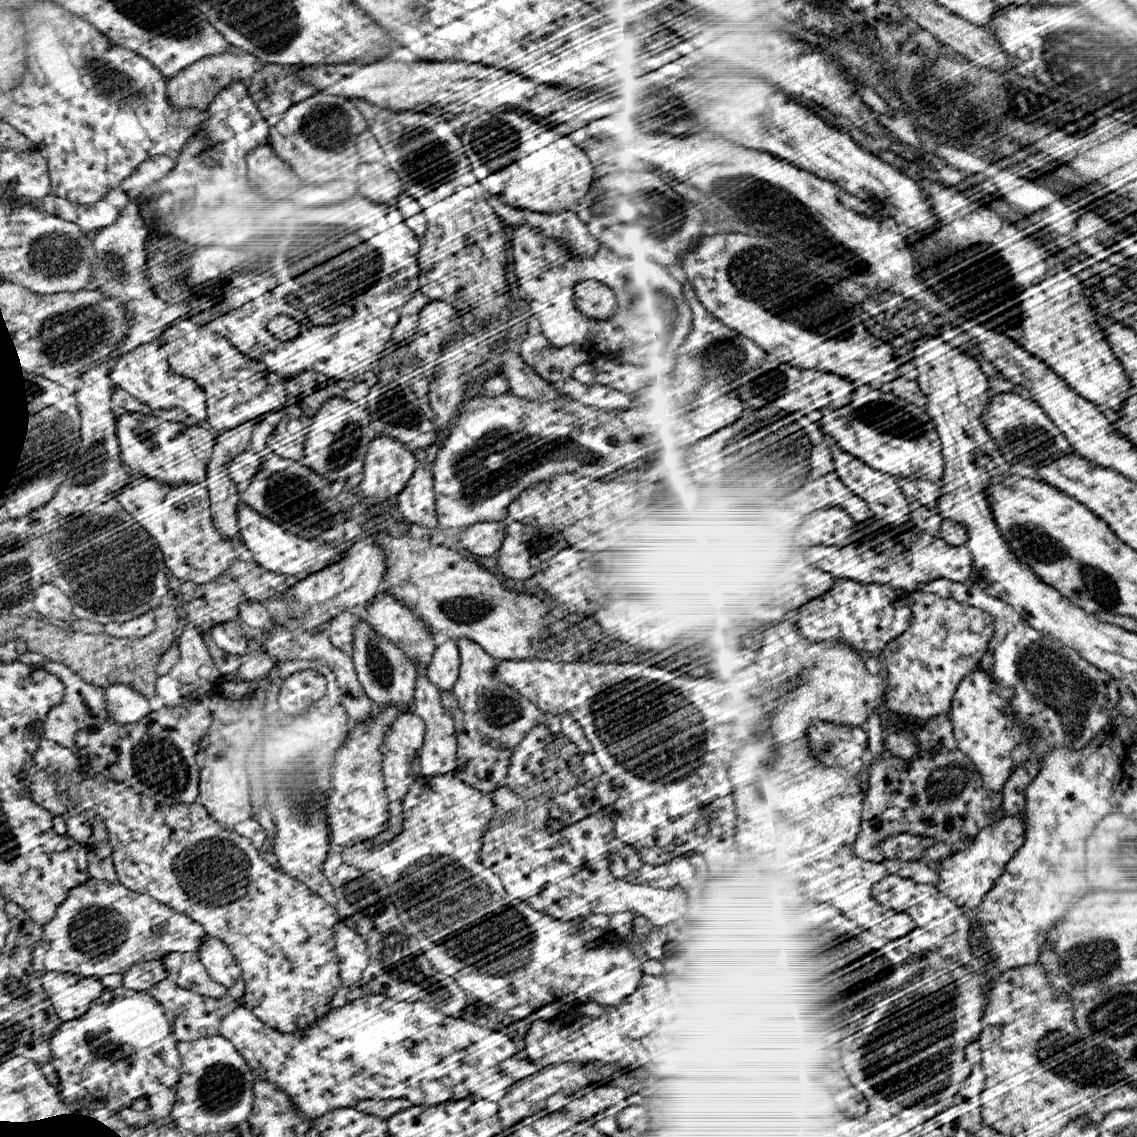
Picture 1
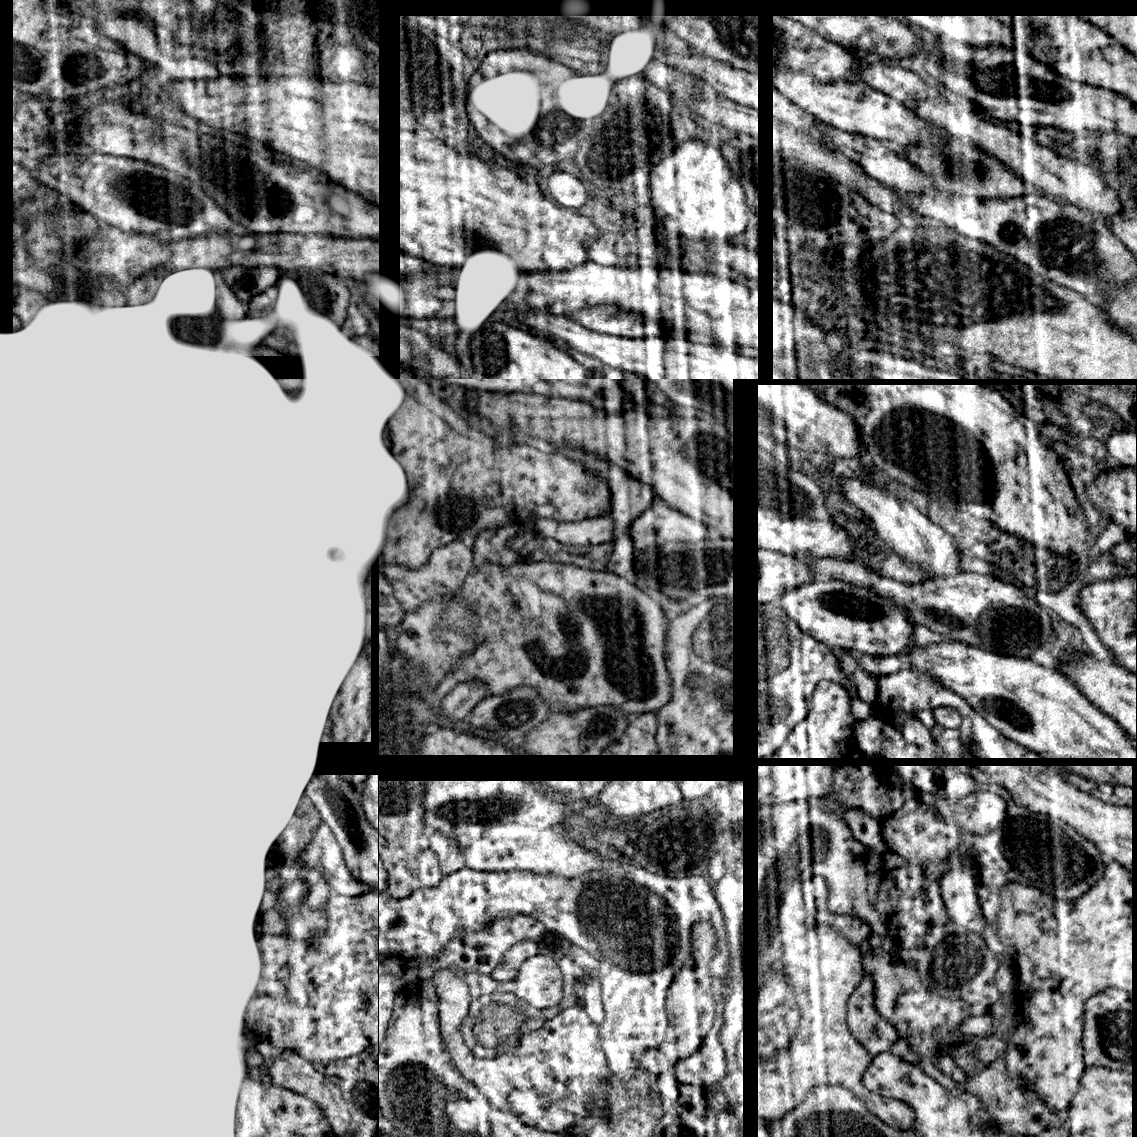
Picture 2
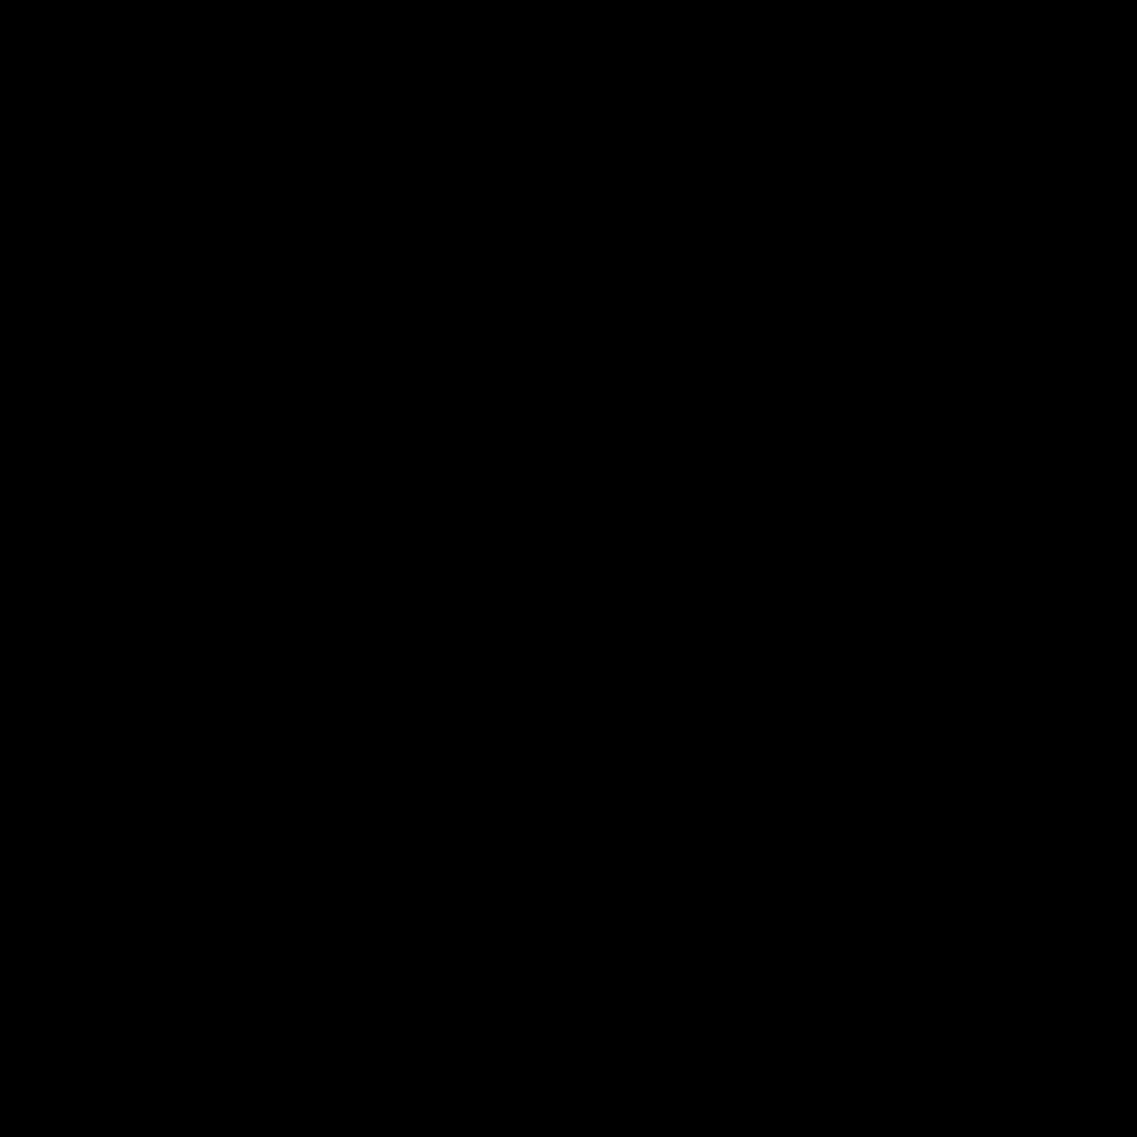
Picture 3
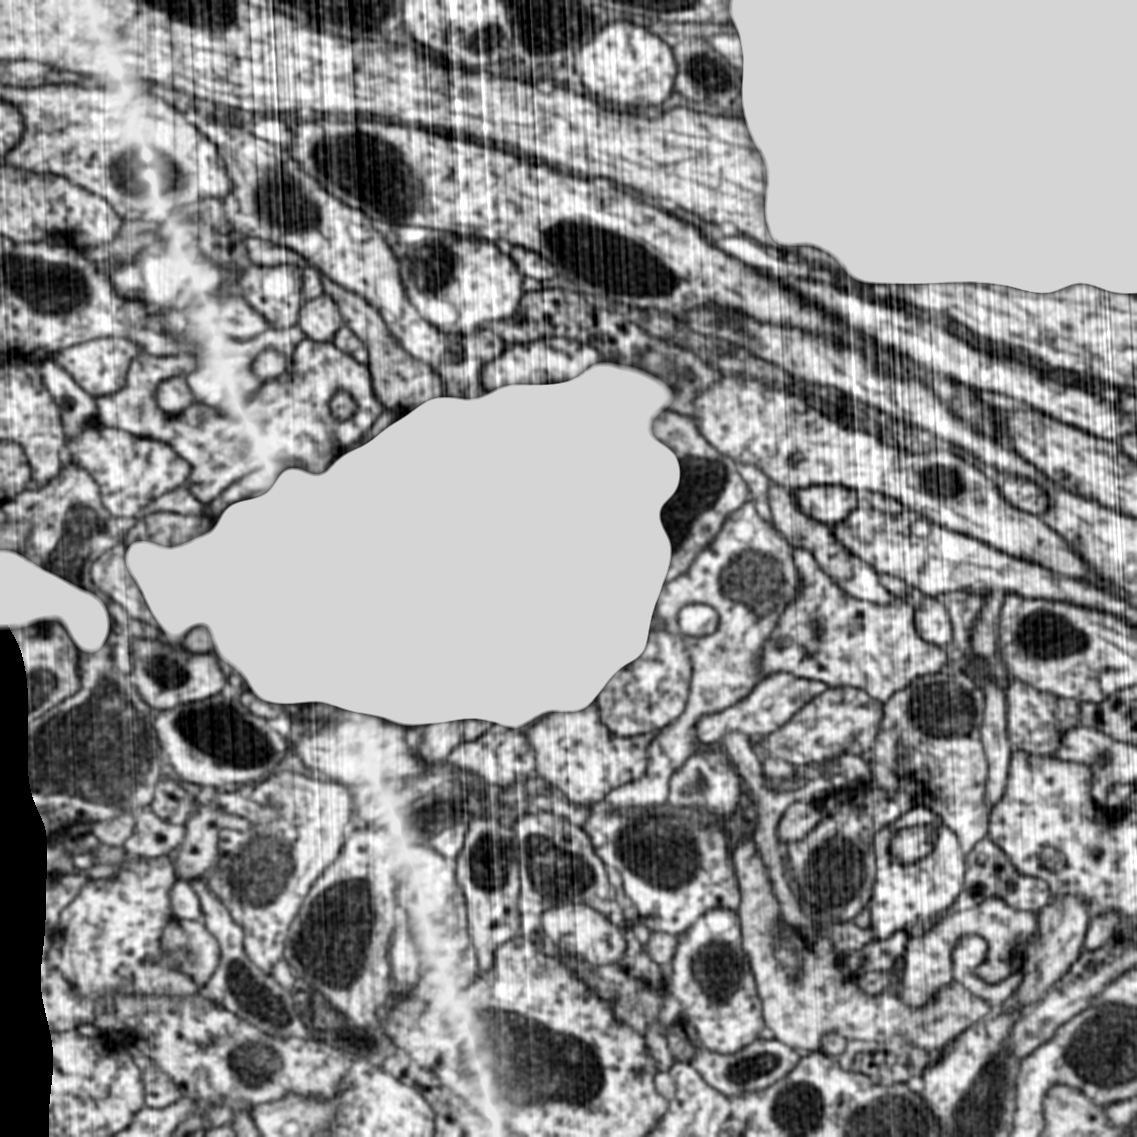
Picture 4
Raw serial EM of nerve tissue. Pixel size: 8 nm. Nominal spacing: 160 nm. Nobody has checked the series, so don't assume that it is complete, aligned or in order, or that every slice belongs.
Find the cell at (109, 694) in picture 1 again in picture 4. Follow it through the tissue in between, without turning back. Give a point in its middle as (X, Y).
(184, 903)

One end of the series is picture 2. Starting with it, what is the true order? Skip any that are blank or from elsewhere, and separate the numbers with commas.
2, 1, 4

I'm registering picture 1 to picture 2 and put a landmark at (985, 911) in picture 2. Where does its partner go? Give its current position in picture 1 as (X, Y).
(990, 727)

